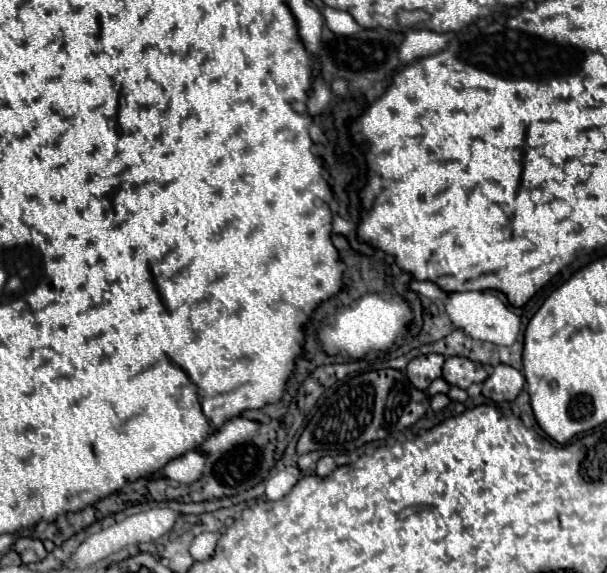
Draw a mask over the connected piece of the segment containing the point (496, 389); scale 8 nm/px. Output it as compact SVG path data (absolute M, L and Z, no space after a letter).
M496 365L494 373L484 381L482 395L496 403L510 403L524 387L524 375L508 365Z

